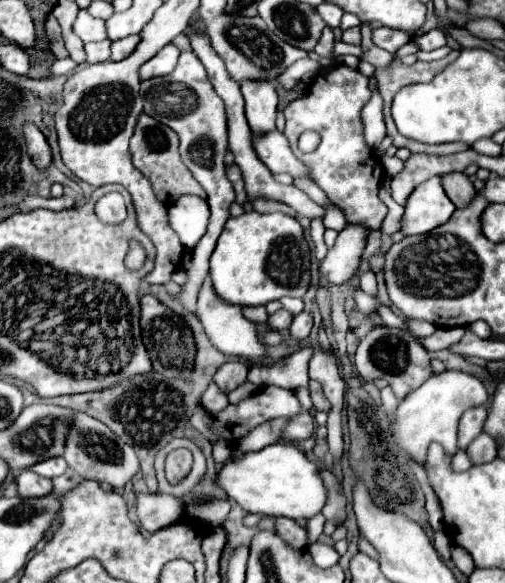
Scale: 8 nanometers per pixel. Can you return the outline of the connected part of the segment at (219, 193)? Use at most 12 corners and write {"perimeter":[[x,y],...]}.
{"perimeter":[[194,52],[144,80],[144,112],[180,136],[210,224],[174,296],[196,312],[230,218],[226,112]]}

